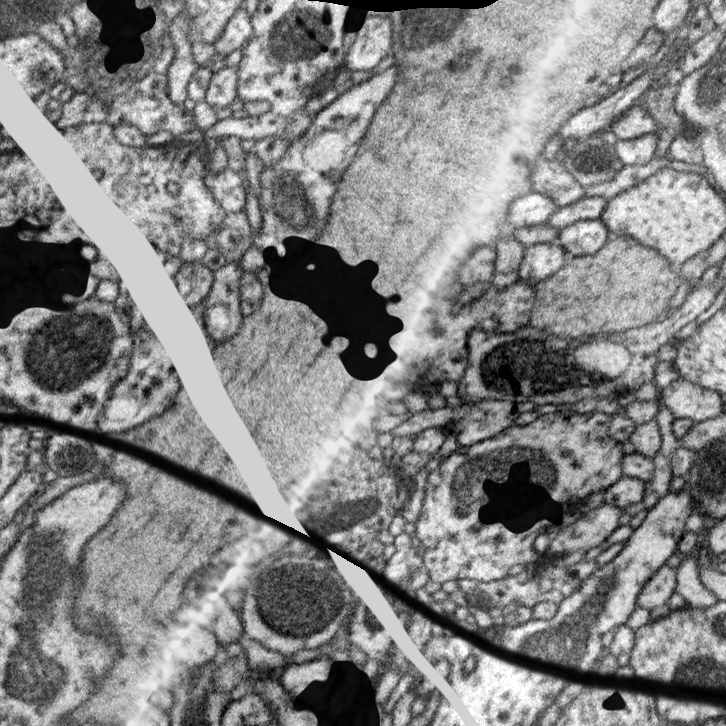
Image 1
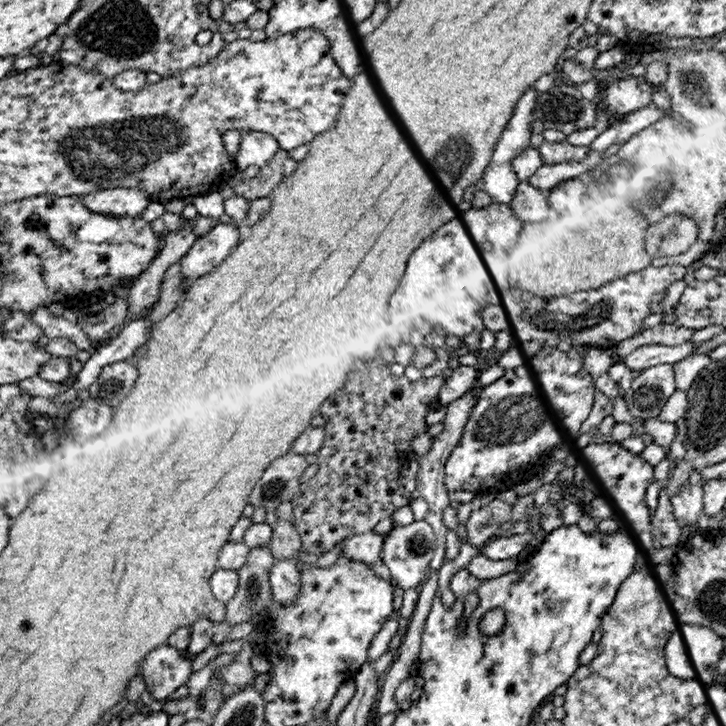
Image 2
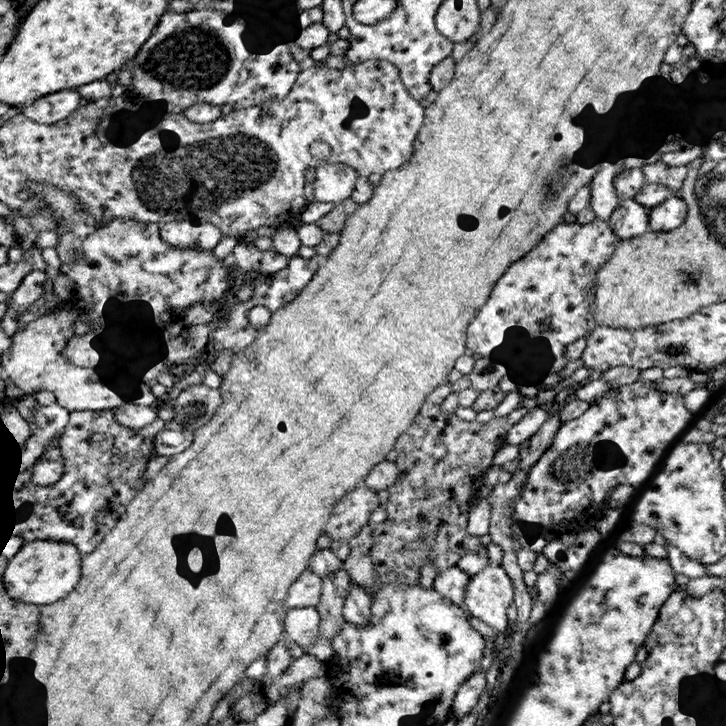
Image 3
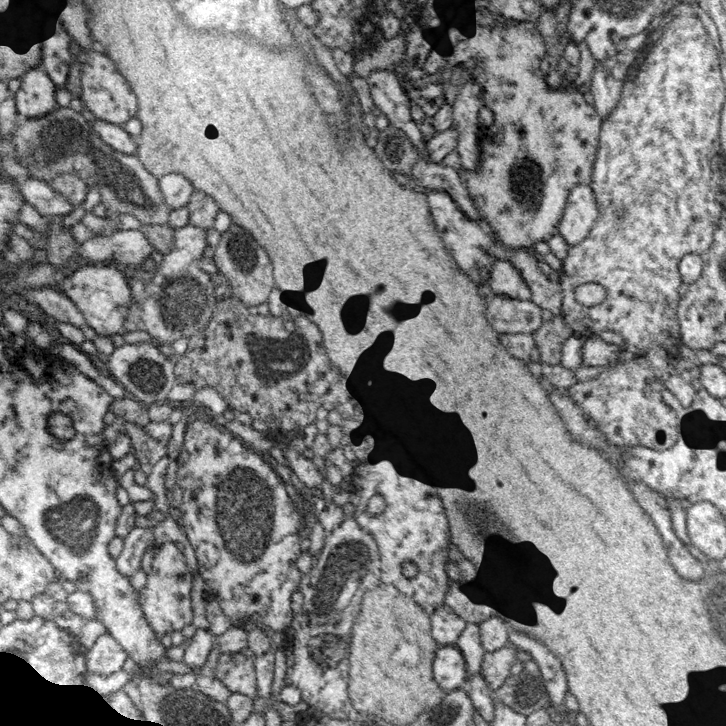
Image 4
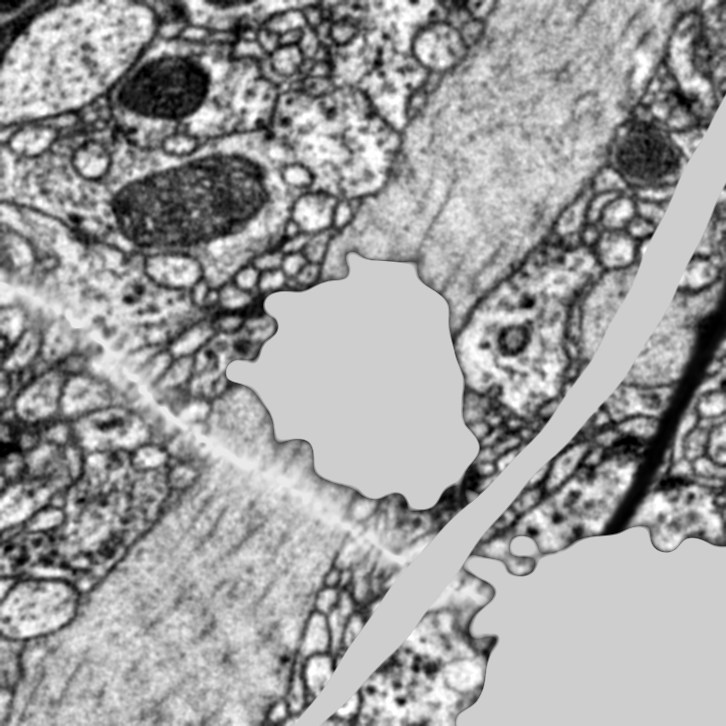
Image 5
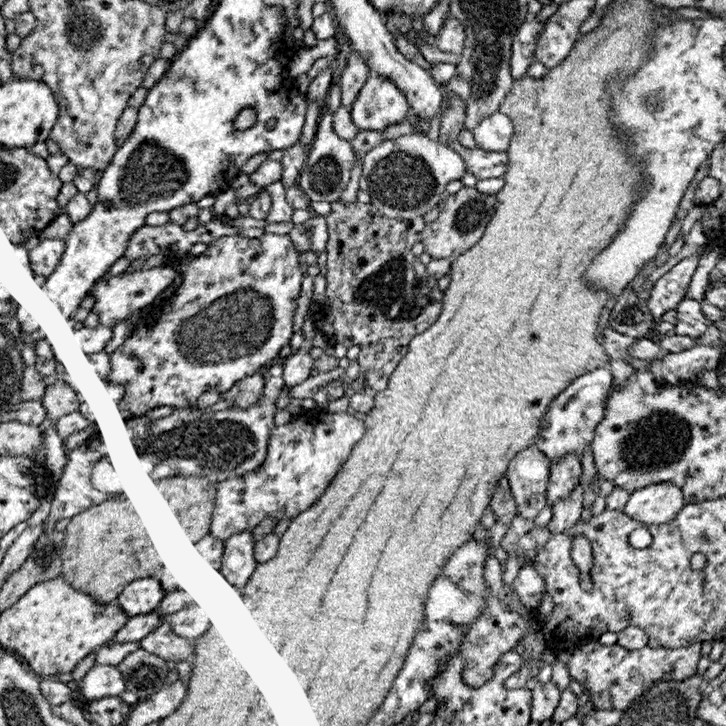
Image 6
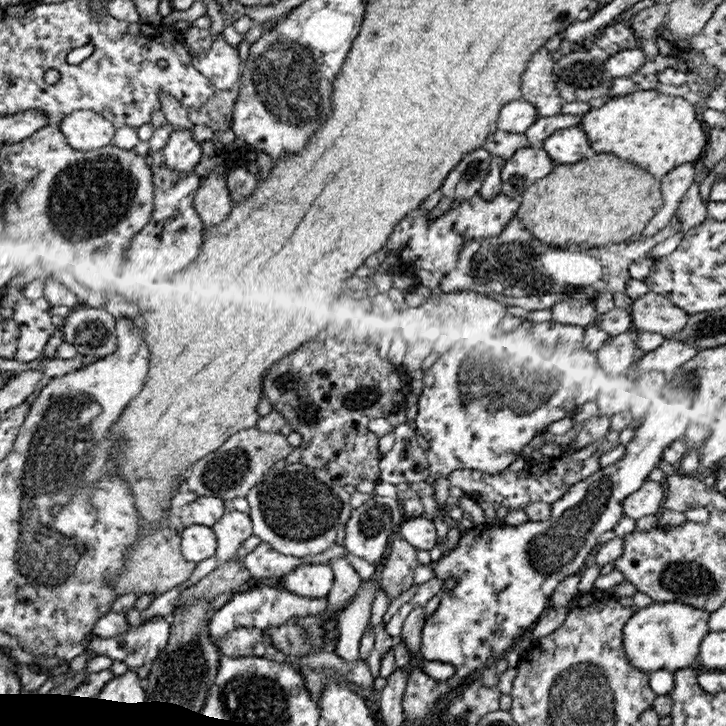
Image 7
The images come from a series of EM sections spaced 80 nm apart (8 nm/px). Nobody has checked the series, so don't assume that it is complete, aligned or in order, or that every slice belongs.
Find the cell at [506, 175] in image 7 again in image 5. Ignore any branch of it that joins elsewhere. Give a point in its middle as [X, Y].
[617, 248]

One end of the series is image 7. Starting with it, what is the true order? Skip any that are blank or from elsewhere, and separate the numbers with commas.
7, 1, 6, 4, 2, 3, 5

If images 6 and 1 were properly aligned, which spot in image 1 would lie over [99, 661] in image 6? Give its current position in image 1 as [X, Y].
[638, 177]

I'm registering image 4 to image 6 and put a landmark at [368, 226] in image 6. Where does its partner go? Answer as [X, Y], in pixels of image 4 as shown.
[210, 350]

